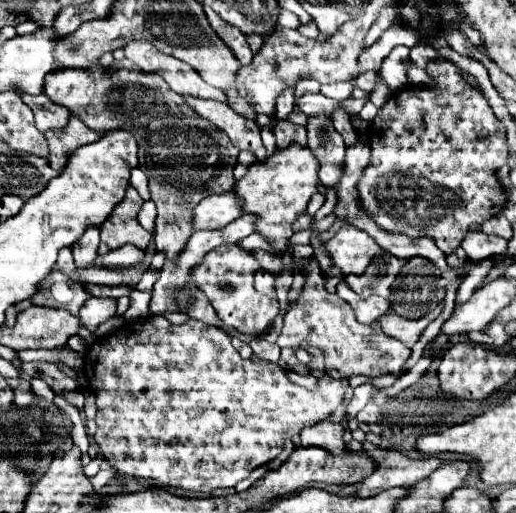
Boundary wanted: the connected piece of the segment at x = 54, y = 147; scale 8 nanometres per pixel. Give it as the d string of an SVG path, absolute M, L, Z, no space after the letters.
M72 115L72 119L68 119L68 127L64 127L64 131L46 131L44 137L48 139L50 167L56 167L56 171L62 171L66 167L68 155L74 149L100 139L102 133L88 129L76 115Z

